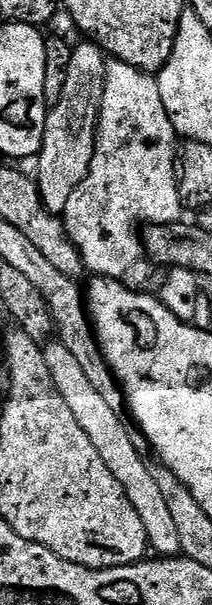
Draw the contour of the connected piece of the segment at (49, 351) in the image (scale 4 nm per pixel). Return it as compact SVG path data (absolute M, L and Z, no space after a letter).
M51 338L42 344L42 353L44 363L48 365L48 372L52 374L52 380L56 382L56 388L63 395L64 402L68 402L68 407L72 409L76 422L80 422L84 434L88 434L88 439L92 441L92 446L96 446L100 458L107 464L108 470L112 470L116 482L124 486L124 494L128 494L128 502L132 502L136 514L140 514L140 522L144 522L144 534L149 551L162 558L179 555L182 547L176 522L166 505L160 485L156 483L154 468L146 465L146 460L142 457L137 442L134 441L135 433L131 425L129 423L126 425L122 421L123 413L112 407L101 396L100 390L92 386L92 381L89 380L88 374L84 374L80 361L68 351L68 346L64 346L64 342Z

